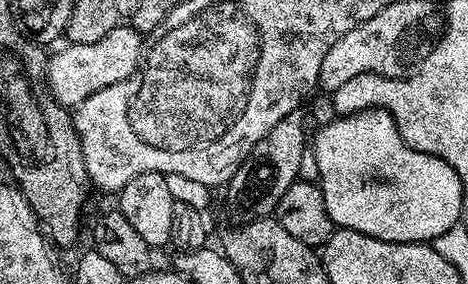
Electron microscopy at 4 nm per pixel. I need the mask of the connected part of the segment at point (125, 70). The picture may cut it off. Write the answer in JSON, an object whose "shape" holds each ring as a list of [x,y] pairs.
{"shape":[[[119,25],[112,29],[112,33],[104,33],[100,41],[70,43],[63,51],[51,54],[46,64],[46,86],[60,107],[73,109],[92,97],[92,93],[108,89],[108,85],[116,85],[134,74],[143,54],[143,36],[129,25]]]}

